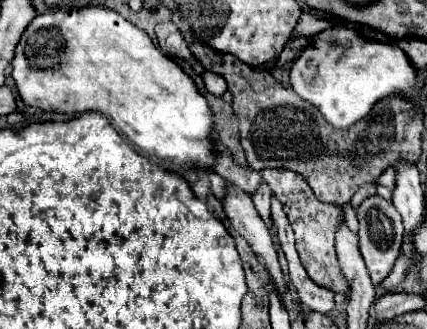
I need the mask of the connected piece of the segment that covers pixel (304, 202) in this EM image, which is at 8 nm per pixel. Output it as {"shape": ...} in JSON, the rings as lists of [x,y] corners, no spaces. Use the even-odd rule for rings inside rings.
{"shape":[[[266,169],[266,171],[262,171],[262,177],[270,185],[272,193],[284,205],[284,211],[286,211],[288,221],[296,235],[296,249],[298,249],[300,261],[302,261],[308,277],[316,285],[326,287],[332,293],[348,295],[350,287],[338,267],[338,259],[336,259],[336,251],[334,251],[334,231],[336,231],[338,223],[342,221],[342,209],[318,201],[316,195],[310,191],[310,185],[306,183],[306,179],[302,179],[302,175],[298,175],[294,171]]]}

